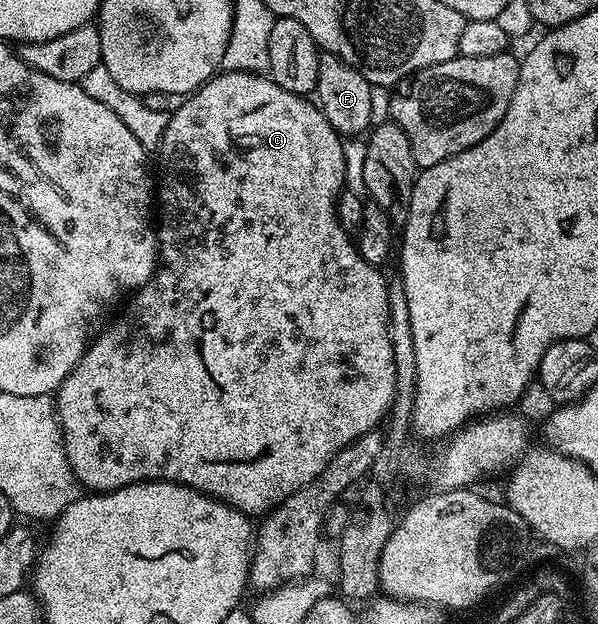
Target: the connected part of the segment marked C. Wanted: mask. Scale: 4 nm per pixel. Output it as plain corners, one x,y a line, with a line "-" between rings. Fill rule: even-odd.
221,71
219,74
206,81
203,86
195,89
176,109
171,109
168,124
164,127
164,133
160,139
158,157
160,156
160,180
158,176
158,227
156,228
156,242
158,245
158,263
152,277
131,293
128,305
120,312
120,317
109,323
89,343
87,350
82,354
80,361
70,370
68,377
63,380
54,393
54,407
56,418
60,421
60,433
64,435
64,453
70,462
72,472
85,489
93,493
113,492
119,488
125,488
128,484
141,484
143,480
169,480
171,484
184,484
199,492
205,492
231,508
237,508
239,512
247,512
249,517
256,518
261,514
267,514
290,498
298,490
302,490
307,484
314,483
328,468
330,458
338,454
350,442
362,438
362,434
373,431
376,424
385,419
388,409
391,406
395,394
395,370
394,351
391,350
390,334
388,333
388,286
389,281
379,267
374,264
367,264
360,257
356,249
353,237
343,228
336,217
336,197
340,195
345,187
344,179
344,140
340,133
326,122
322,110
309,97
290,94
290,90
282,90
264,74
253,74
251,72
230,72

